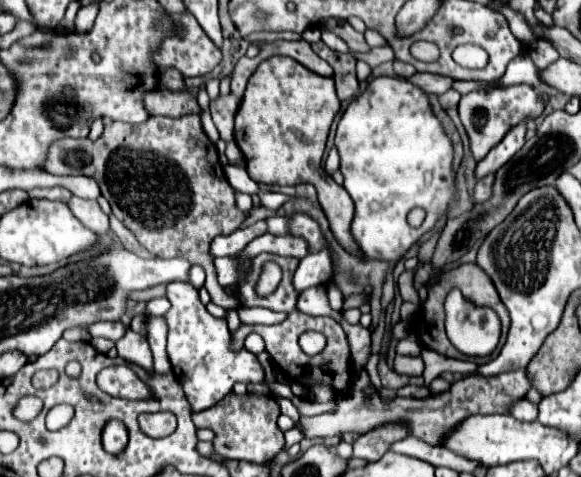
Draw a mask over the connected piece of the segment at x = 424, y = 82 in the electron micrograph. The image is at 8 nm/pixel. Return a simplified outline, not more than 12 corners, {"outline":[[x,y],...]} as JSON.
{"outline":[[416,72],[410,82],[426,94],[444,94],[456,82],[450,76]]}

